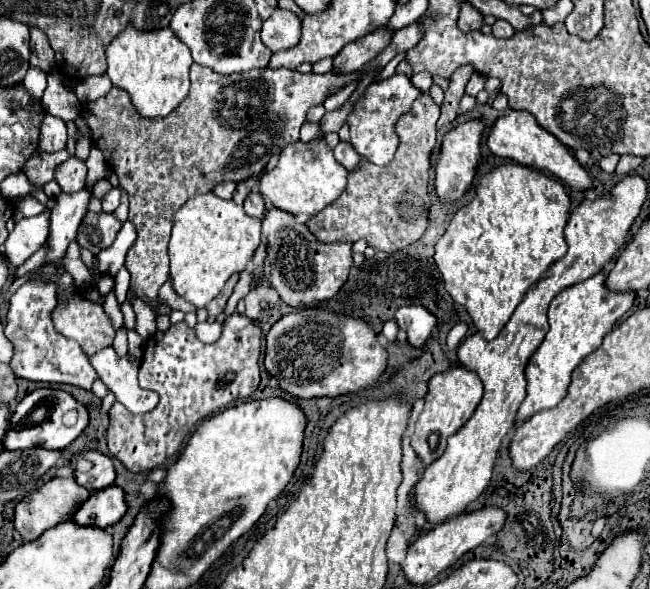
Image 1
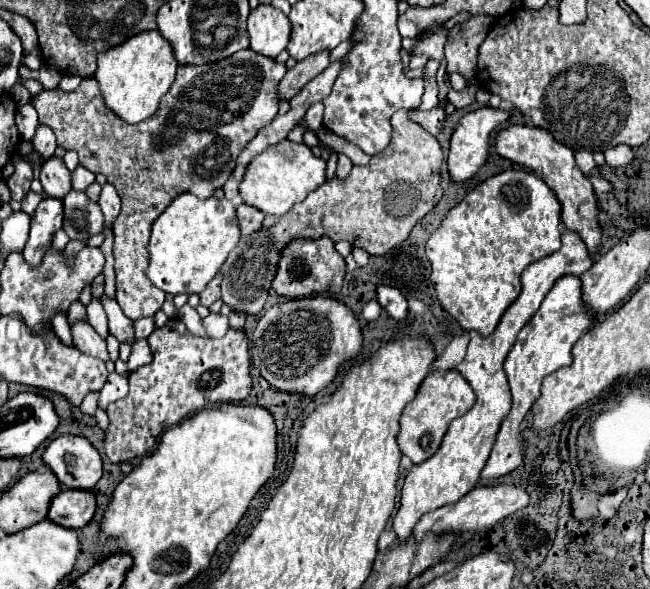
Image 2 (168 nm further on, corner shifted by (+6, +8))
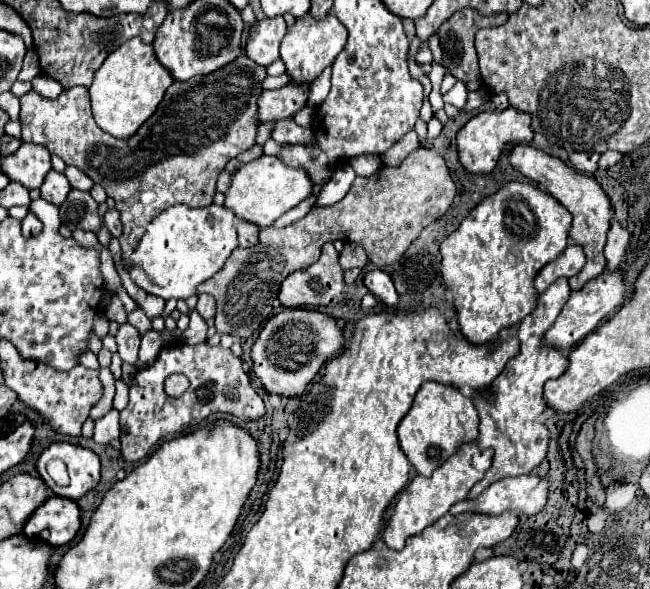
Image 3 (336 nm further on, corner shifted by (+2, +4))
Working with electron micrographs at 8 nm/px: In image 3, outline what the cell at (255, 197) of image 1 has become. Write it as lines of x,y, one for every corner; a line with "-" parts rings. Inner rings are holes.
238,220
238,242
242,248
248,248
248,246
254,246
258,242
258,232
260,228
252,222
246,222
246,220

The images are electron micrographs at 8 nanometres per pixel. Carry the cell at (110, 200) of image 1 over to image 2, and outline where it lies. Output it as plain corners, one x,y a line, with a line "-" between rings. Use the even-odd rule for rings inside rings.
112,184
102,186
102,194
100,194
98,204
100,204
100,208
102,208
104,222
106,222
108,226
114,224
114,220
116,220
118,214
120,214
120,196
116,194
116,190
114,190

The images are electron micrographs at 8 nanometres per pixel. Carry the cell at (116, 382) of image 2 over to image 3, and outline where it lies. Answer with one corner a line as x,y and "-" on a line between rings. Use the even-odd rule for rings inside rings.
110,410
106,416
96,420
96,428
94,428
94,440
100,444
108,444
112,438
118,438
120,434
120,426
118,426
118,410

